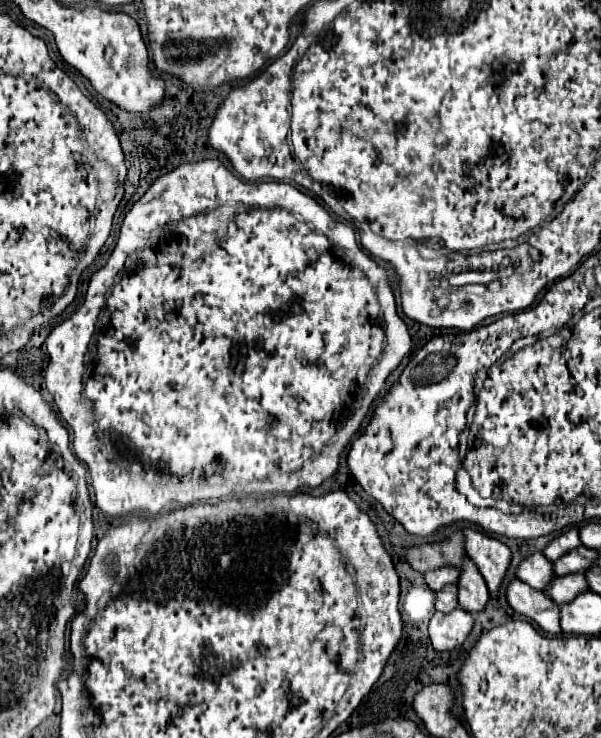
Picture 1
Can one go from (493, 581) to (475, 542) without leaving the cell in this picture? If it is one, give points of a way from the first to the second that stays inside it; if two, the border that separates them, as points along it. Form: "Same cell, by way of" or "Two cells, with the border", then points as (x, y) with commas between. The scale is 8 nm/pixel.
Same cell, by way of (477, 555)

